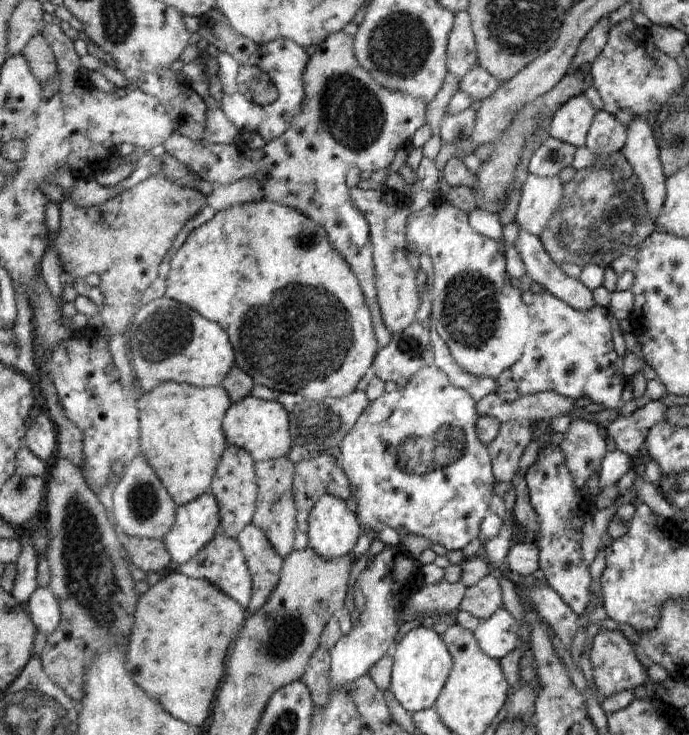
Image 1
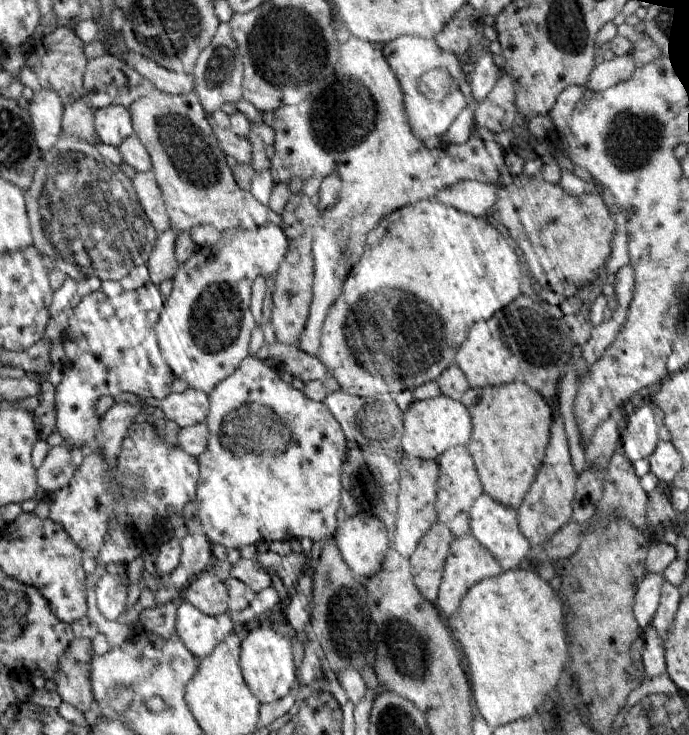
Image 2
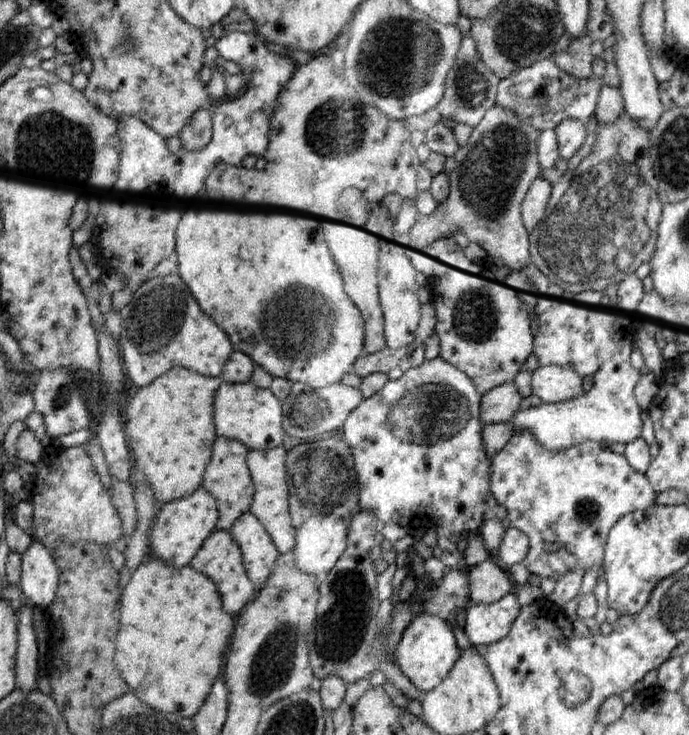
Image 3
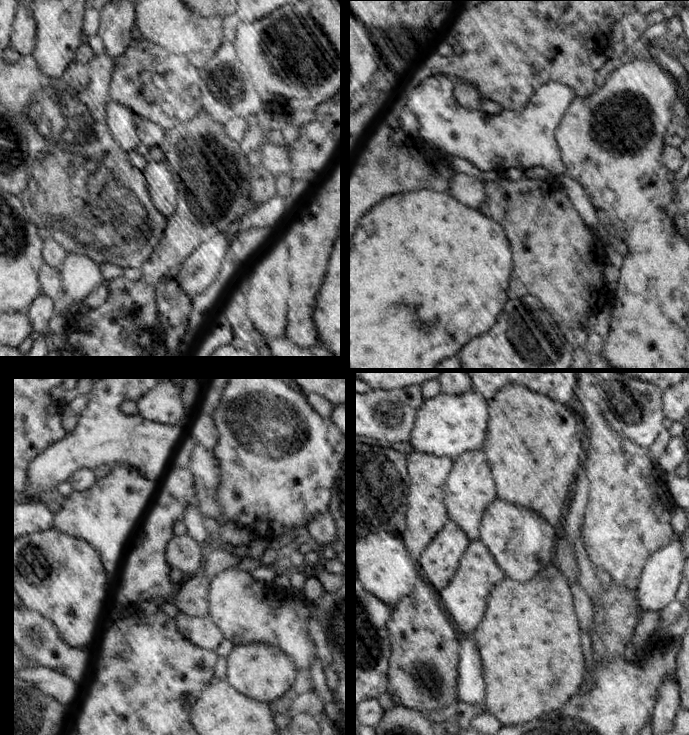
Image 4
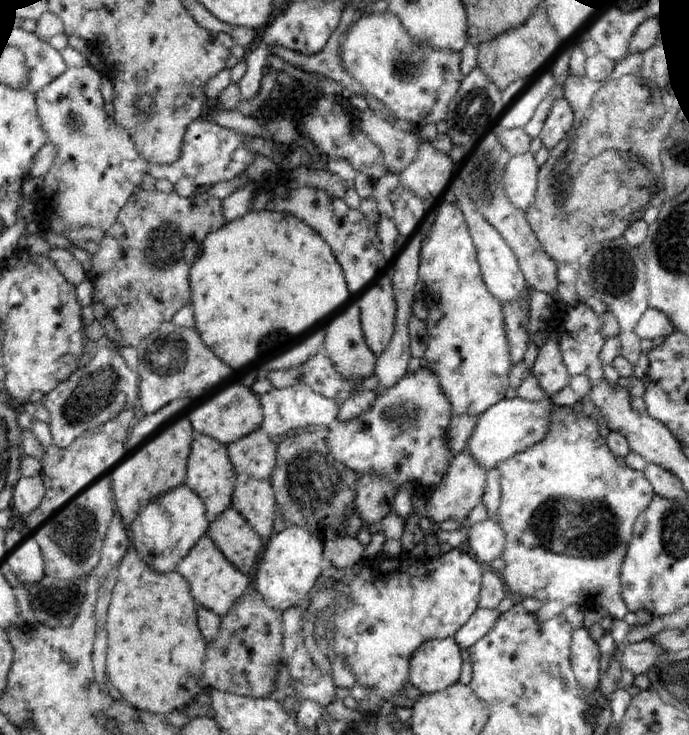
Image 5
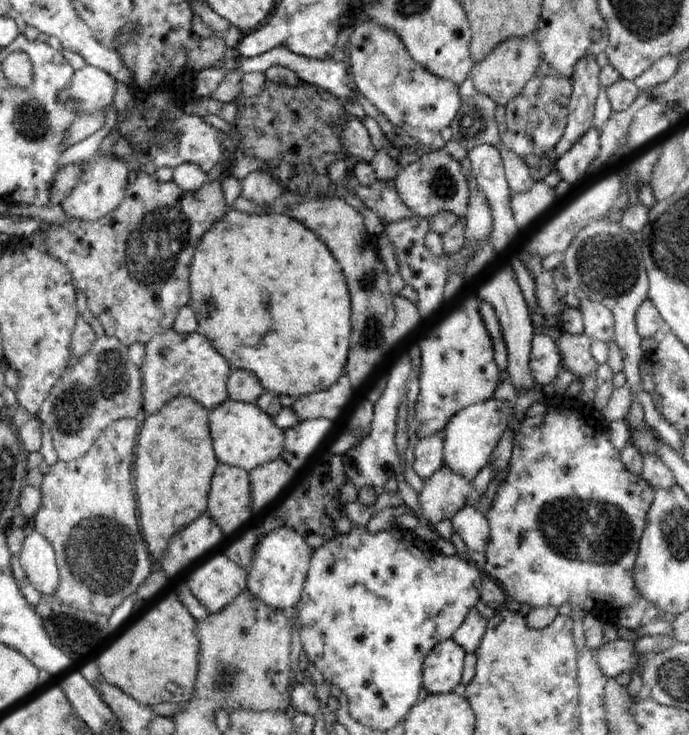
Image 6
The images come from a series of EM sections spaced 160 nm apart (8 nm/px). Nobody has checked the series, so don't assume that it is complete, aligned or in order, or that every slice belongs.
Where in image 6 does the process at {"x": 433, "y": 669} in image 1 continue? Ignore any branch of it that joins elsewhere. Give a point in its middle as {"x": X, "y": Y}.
{"x": 442, "y": 670}

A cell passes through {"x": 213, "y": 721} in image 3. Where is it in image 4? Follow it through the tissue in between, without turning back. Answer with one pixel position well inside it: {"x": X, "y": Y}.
{"x": 470, "y": 683}

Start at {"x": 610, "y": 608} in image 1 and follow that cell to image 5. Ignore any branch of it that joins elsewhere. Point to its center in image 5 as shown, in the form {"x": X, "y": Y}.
{"x": 666, "y": 565}

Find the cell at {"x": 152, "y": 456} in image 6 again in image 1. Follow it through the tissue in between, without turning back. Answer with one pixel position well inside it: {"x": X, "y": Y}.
{"x": 181, "y": 436}

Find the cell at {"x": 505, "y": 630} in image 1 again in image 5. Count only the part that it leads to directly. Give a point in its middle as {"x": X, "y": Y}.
{"x": 481, "y": 622}

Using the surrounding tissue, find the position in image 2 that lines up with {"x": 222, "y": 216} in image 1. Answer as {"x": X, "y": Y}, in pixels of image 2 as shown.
{"x": 466, "y": 216}

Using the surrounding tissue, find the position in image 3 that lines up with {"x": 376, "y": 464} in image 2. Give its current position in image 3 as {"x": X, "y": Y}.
{"x": 314, "y": 455}

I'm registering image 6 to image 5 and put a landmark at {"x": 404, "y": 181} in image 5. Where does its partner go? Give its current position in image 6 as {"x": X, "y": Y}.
{"x": 409, "y": 186}

